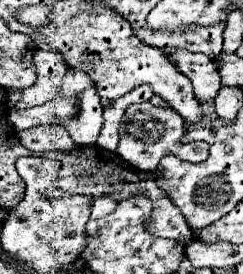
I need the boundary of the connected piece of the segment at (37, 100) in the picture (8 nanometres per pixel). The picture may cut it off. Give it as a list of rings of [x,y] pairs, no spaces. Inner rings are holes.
[[[36,49],[34,65],[36,65],[38,81],[24,91],[22,99],[16,103],[16,109],[44,105],[52,101],[52,97],[56,97],[58,91],[62,91],[62,79],[68,71],[68,65],[60,53]]]

